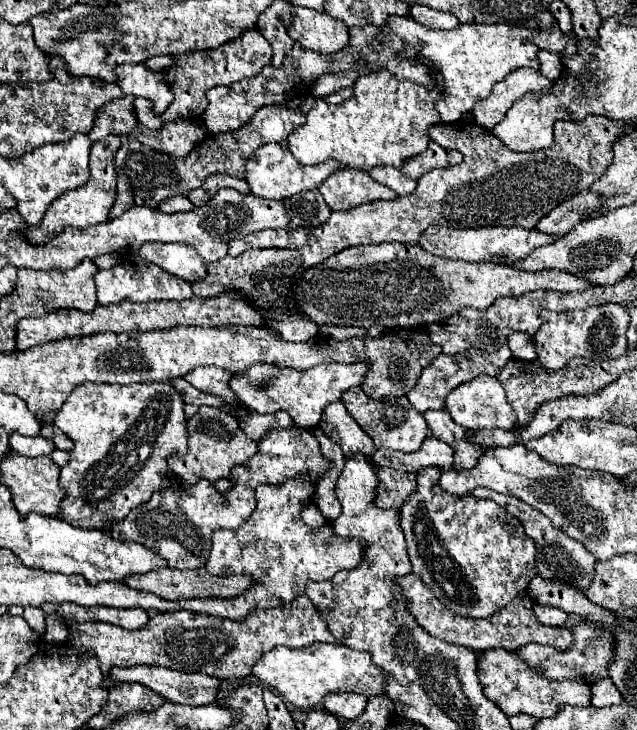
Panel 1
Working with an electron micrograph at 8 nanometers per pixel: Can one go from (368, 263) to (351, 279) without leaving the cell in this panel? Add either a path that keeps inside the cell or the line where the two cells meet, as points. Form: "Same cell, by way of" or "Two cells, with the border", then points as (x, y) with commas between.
Same cell, by way of (363, 276)

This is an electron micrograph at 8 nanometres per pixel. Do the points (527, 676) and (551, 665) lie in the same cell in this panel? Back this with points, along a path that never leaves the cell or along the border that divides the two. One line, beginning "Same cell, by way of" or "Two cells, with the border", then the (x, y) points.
Two cells, with the border (517, 651), (530, 666), (541, 669), (544, 676), (552, 680), (573, 680), (591, 685)

